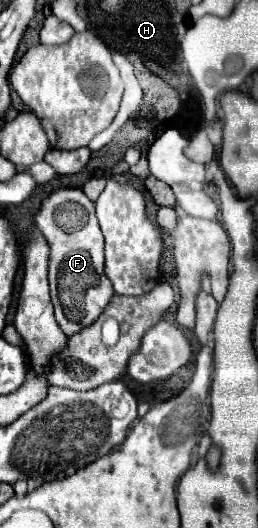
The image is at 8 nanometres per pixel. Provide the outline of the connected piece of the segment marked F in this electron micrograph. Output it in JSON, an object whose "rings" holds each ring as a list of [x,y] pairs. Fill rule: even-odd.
{"rings":[[[59,188],[59,190],[51,192],[41,202],[41,208],[35,216],[35,224],[51,248],[49,284],[51,284],[51,300],[55,306],[55,320],[57,320],[59,328],[67,336],[71,336],[71,334],[79,332],[81,328],[93,324],[97,320],[97,316],[103,312],[103,308],[107,306],[107,302],[111,300],[111,296],[115,296],[109,278],[103,274],[103,264],[105,264],[105,260],[103,260],[103,234],[101,234],[99,224],[97,224],[95,204],[83,194],[81,188]]]}

